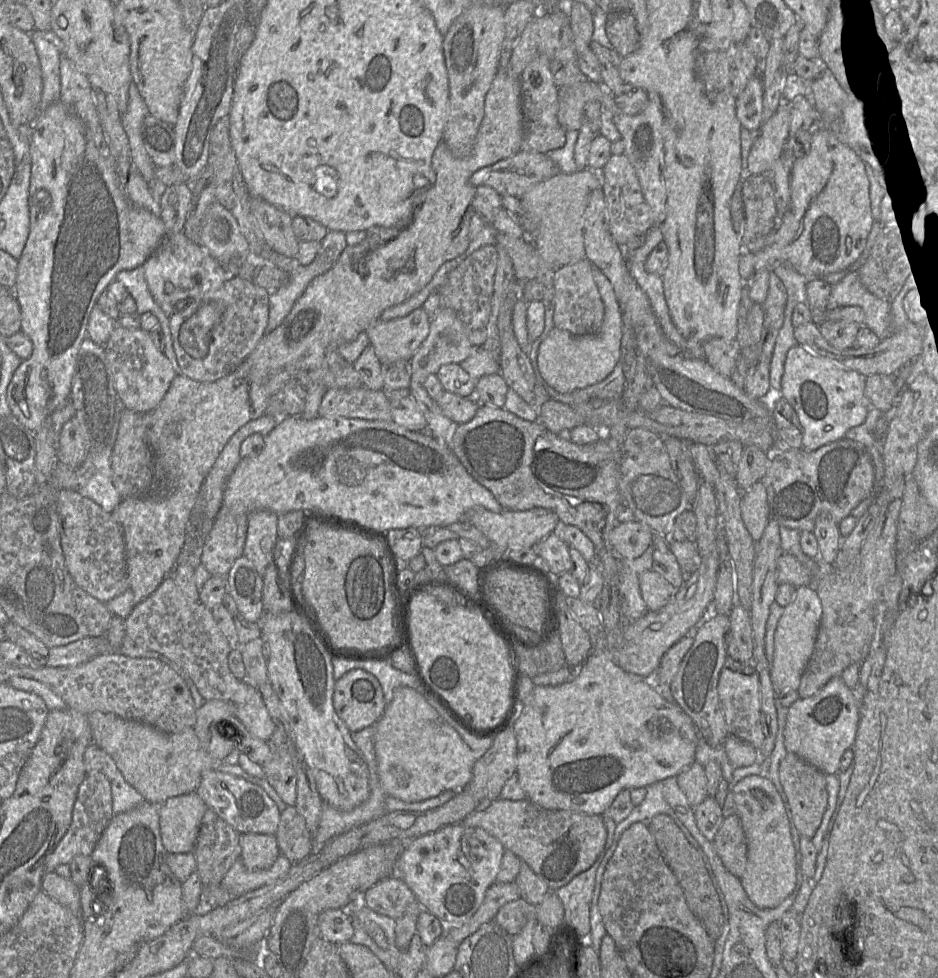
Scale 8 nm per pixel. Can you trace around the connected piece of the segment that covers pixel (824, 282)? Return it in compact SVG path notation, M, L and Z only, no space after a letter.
M848 268L827 274L823 277L808 280L806 284L807 303L815 323L818 324L827 311L827 302L832 285L841 281L850 271L851 269Z

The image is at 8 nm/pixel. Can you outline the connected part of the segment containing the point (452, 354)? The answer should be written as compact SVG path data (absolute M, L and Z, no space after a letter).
M441 307L430 322L430 331L414 353L412 364L412 377L410 387L422 386L430 374L436 374L445 364L458 363L467 359L476 348L469 342L464 326L456 313L447 307Z

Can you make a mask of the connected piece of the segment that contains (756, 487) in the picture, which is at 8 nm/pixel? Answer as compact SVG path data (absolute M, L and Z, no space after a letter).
M761 480L742 493L740 510L746 529L752 539L759 542L769 521L767 492Z

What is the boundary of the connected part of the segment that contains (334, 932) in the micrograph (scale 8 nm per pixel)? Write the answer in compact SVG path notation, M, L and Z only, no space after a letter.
M328 909L319 915L320 935L335 944L350 942L354 934L353 916L346 909Z

